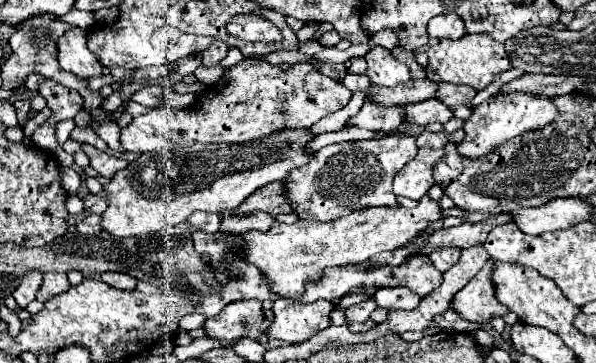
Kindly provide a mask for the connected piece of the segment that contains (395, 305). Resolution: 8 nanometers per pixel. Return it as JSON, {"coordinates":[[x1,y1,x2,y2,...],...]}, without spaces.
{"coordinates":[[408,287,378,289,374,293,374,299,376,299,378,307,384,307,384,309,414,309,420,303,420,297,414,291,410,291]]}

